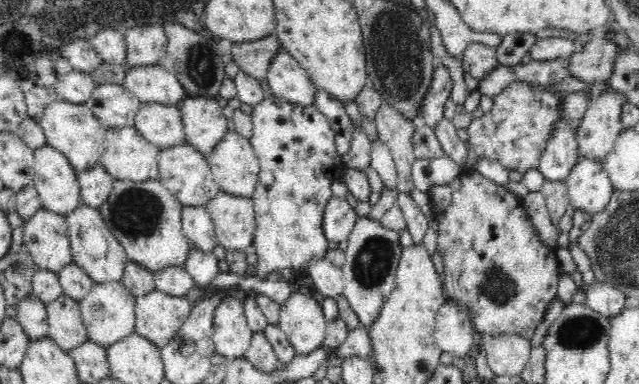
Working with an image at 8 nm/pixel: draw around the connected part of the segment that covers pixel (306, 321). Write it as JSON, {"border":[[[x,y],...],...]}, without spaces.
{"border":[[[297,291],[280,307],[278,327],[287,335],[296,354],[307,355],[323,346],[328,321],[317,299]]]}

